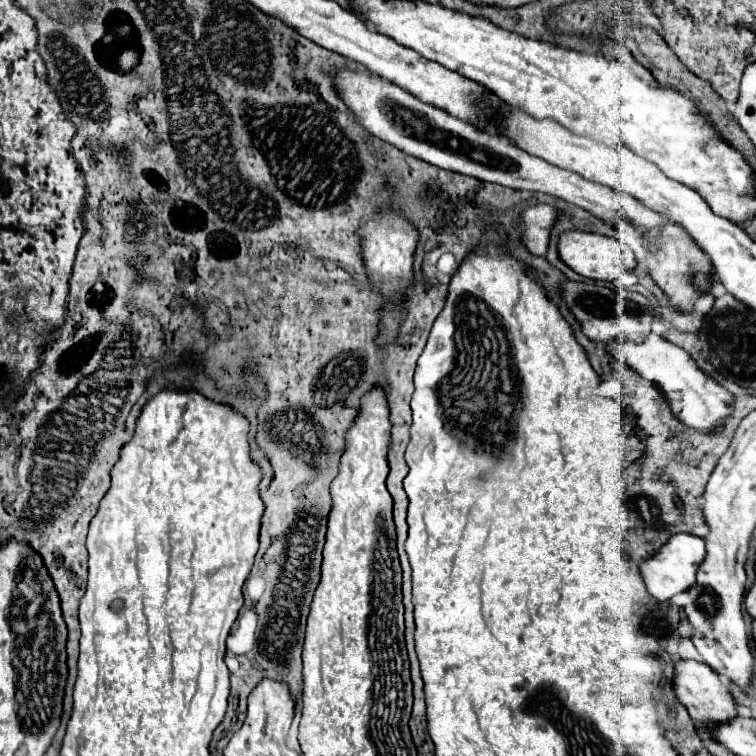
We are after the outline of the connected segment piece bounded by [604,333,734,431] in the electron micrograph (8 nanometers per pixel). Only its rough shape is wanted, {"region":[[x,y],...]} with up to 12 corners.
{"region":[[660,335],[604,343],[688,427],[718,431],[734,397]]}

